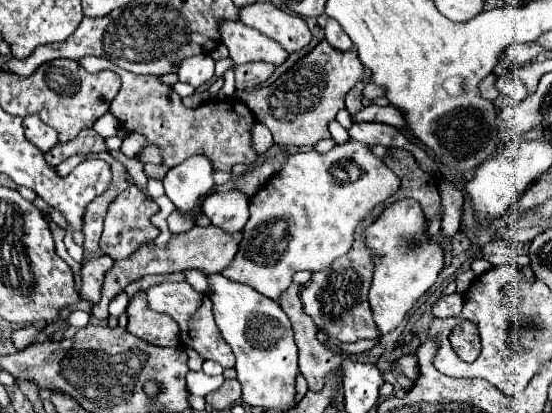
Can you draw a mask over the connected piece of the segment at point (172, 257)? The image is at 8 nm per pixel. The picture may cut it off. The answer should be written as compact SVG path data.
M208 225L208 227L192 227L184 233L172 235L166 247L158 247L154 241L142 245L142 249L138 249L138 253L134 253L134 257L128 257L126 261L114 261L114 269L110 269L110 273L106 273L106 281L102 283L102 299L100 303L92 309L92 315L96 319L106 319L108 317L108 303L110 299L114 299L128 283L142 279L144 275L152 275L152 273L172 273L172 271L188 271L188 269L198 269L206 275L210 273L220 273L222 269L226 269L232 261L232 257L238 251L238 243L240 243L240 233L230 235L224 233L222 229Z

